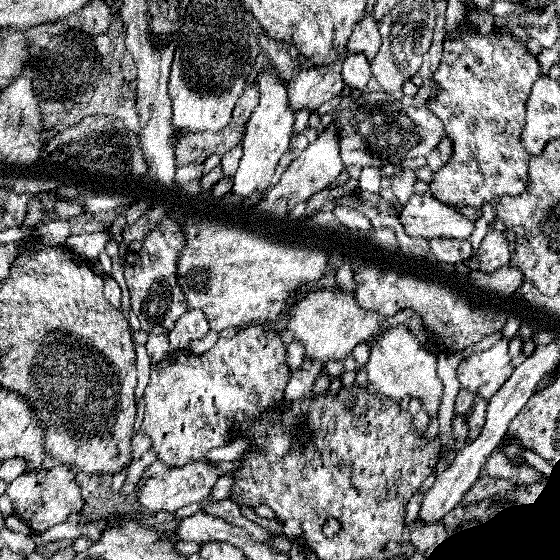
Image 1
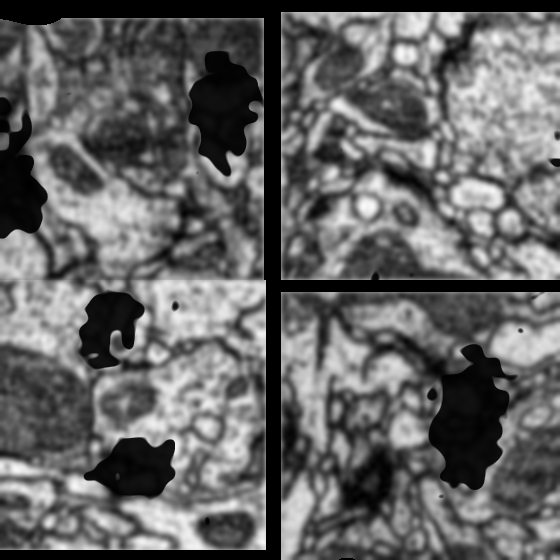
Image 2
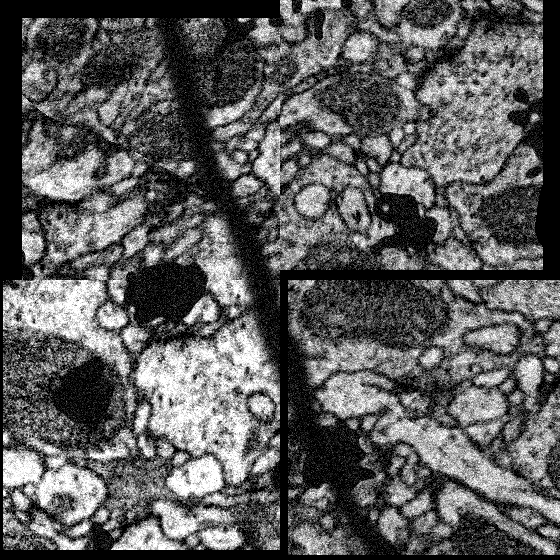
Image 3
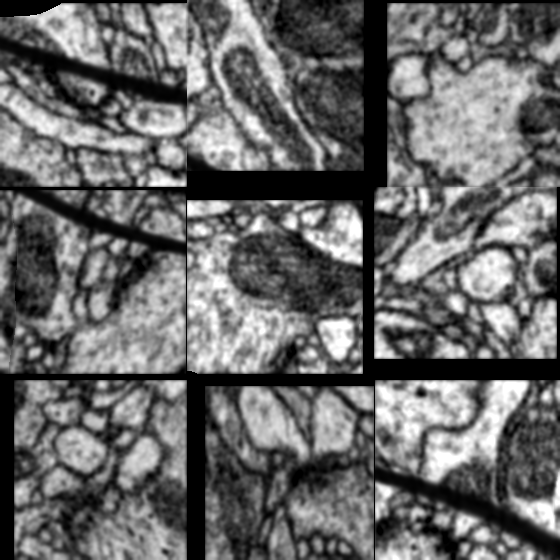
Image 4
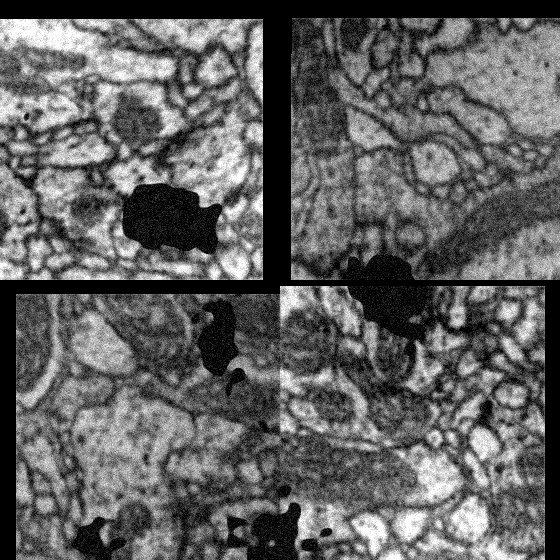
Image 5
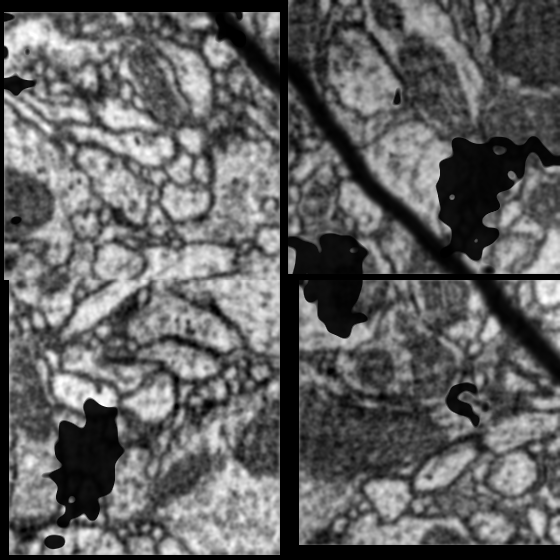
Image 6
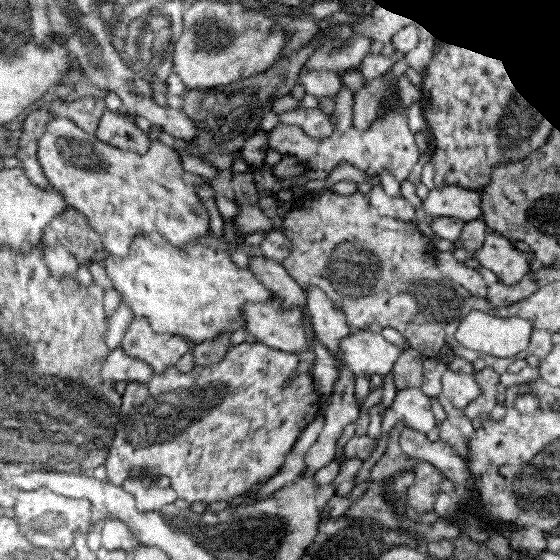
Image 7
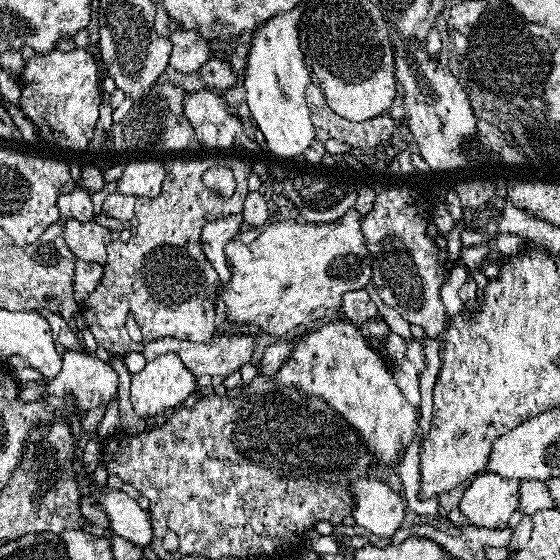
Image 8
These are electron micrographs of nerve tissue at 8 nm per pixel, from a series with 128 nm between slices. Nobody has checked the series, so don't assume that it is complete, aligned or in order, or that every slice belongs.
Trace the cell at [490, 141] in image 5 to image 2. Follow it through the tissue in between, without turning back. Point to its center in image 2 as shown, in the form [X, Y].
[377, 267]

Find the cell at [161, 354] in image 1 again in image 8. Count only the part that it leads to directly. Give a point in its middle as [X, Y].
[415, 351]

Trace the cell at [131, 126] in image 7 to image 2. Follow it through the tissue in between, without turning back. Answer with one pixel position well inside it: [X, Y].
[145, 179]

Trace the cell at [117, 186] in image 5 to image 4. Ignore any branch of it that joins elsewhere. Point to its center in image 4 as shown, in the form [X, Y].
[75, 134]

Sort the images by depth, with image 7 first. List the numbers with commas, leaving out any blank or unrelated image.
7, 2, 3, 1, 8, 4, 6, 5

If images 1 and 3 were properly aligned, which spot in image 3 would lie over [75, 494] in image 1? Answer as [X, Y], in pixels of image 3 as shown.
[103, 484]

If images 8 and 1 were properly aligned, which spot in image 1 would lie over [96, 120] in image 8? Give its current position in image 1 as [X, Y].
[444, 114]

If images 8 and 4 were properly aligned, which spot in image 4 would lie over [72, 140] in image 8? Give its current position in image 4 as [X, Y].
[84, 104]

